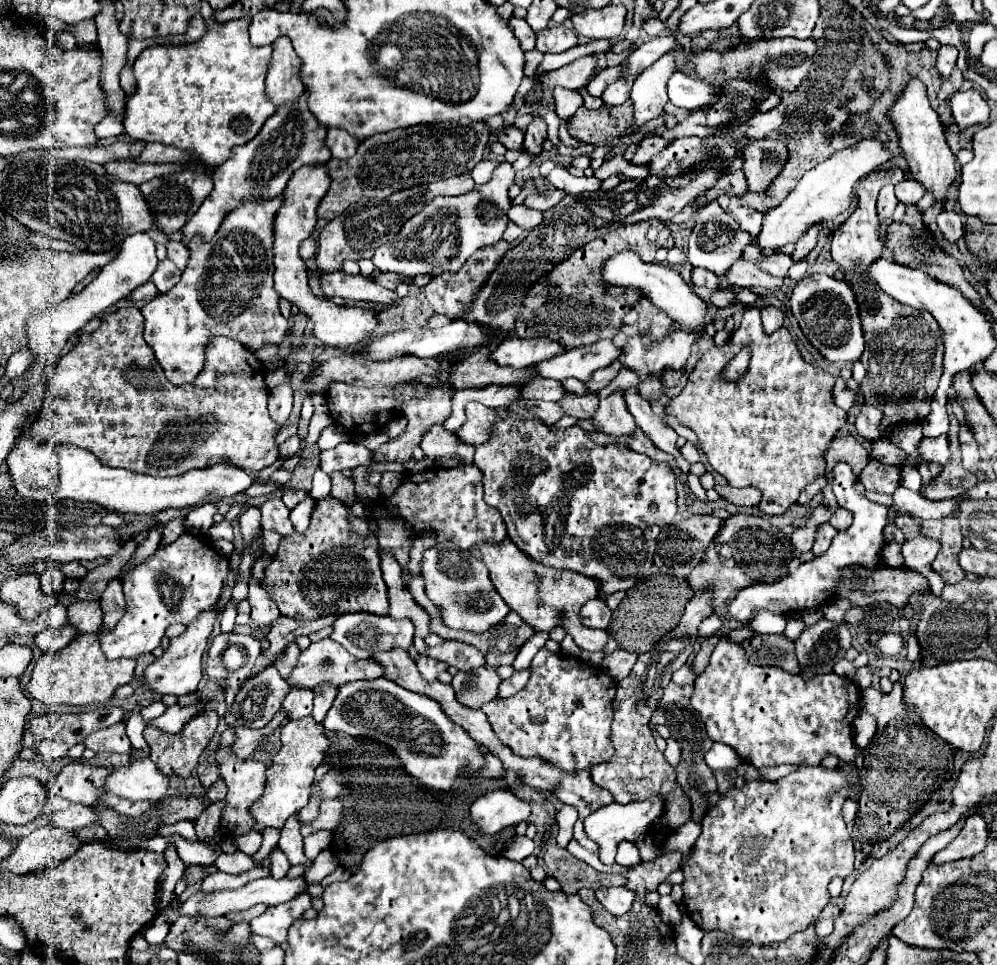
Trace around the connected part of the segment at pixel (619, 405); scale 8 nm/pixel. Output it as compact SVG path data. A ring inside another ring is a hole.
M614 390L608 398L602 398L596 414L592 416L592 424L598 432L604 432L614 438L634 436L636 424L632 414L626 410L622 390Z

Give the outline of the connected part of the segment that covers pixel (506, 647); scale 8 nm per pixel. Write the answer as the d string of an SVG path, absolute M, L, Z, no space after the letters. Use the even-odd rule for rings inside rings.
M437 610L430 618L430 633L438 634L444 640L460 640L476 646L484 654L486 664L496 668L504 664L512 664L522 644L536 634L532 626L528 626L516 612L510 612L504 618L504 622L498 622L496 626L492 626L492 630L486 630L484 634L468 634L464 630L456 632L449 629L444 626Z

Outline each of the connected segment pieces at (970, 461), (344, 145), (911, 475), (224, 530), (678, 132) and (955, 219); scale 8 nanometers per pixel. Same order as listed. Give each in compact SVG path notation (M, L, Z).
M962 428L960 430L960 446L962 446L962 460L964 460L964 468L970 470L972 474L978 474L978 468L976 464L980 462L980 456L978 456L978 444L972 436L972 432L968 428Z
M332 128L332 130L328 130L324 144L328 146L332 158L350 158L356 152L360 142L356 142L356 138L352 138L344 130L338 130L338 128L334 130Z
M904 468L900 484L902 484L904 488L910 488L910 490L918 492L918 490L920 490L920 474L918 474L918 470L914 470L914 468Z
M224 518L222 522L218 522L218 524L212 524L210 526L210 530L208 530L208 536L212 538L212 540L220 540L220 538L224 538L224 540L234 540L234 534L232 534L232 524Z
M694 112L684 122L680 122L676 128L664 130L662 138L666 138L666 140L676 140L678 136L700 136L702 138L708 134L714 134L714 132L710 128L706 128L704 112Z
M942 210L938 214L938 226L948 242L958 242L964 236L962 214L956 210Z

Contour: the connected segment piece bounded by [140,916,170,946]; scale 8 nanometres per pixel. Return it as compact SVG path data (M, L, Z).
M156 916L152 922L148 922L148 926L140 934L148 940L150 946L154 946L154 944L162 944L164 942L164 938L168 934L168 928L170 928L170 924L164 922L160 916Z

